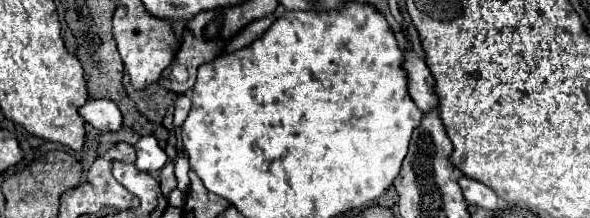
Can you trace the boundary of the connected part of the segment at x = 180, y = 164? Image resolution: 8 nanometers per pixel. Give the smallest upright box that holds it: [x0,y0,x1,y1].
[175,149,189,191]

